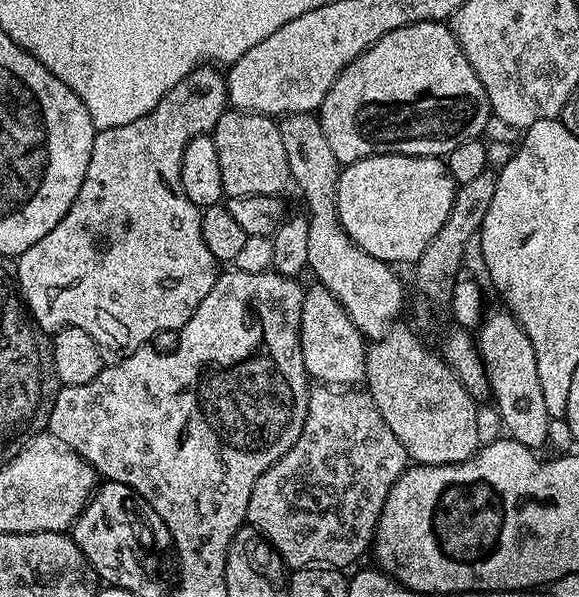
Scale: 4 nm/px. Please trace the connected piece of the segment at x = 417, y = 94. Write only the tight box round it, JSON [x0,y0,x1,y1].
[318,22,492,165]

